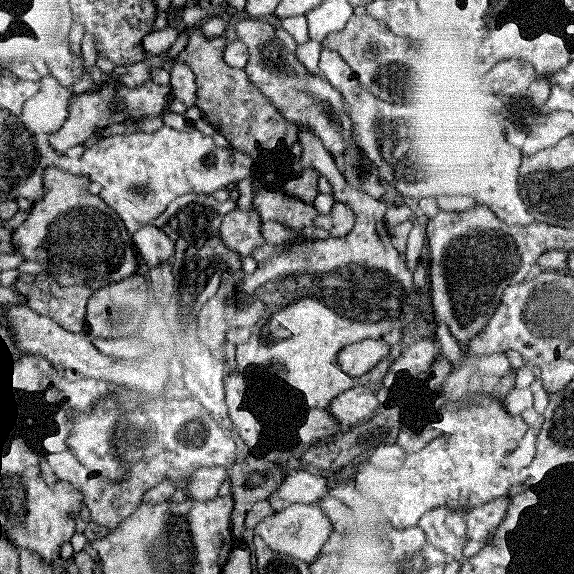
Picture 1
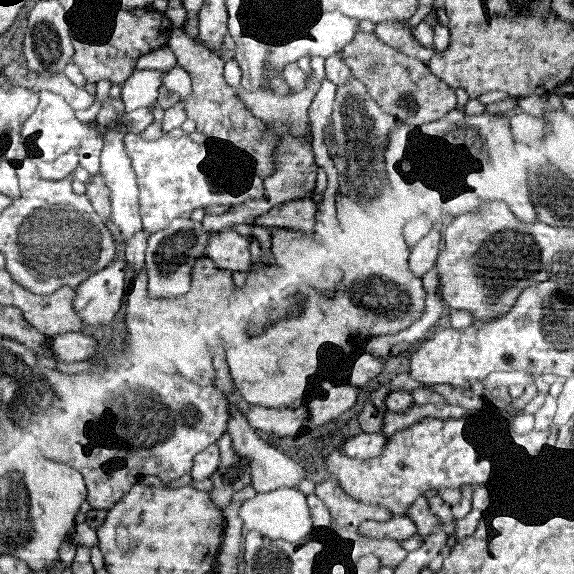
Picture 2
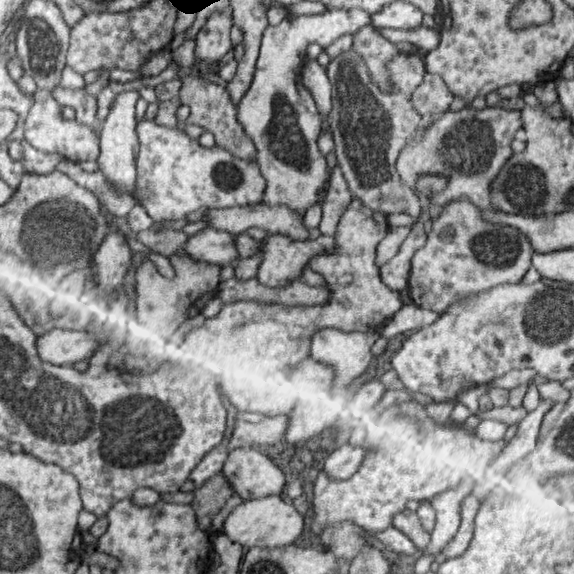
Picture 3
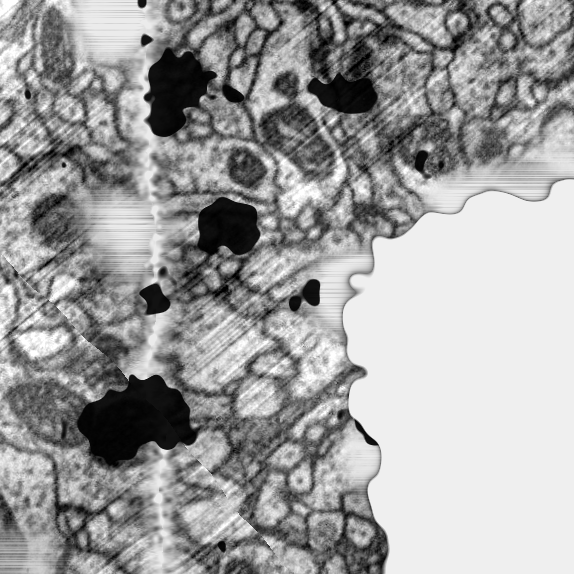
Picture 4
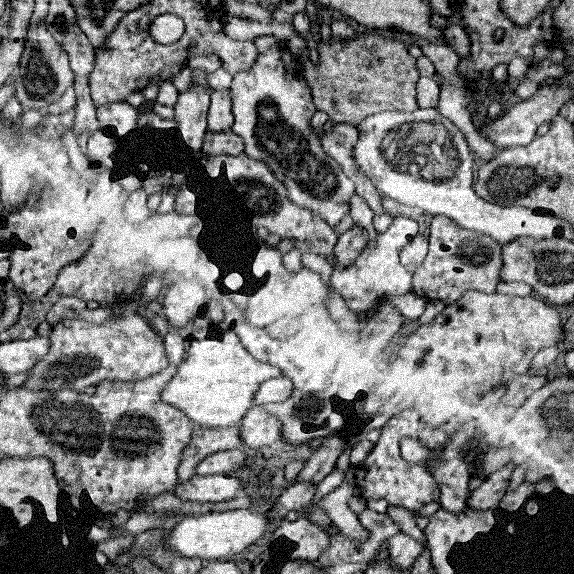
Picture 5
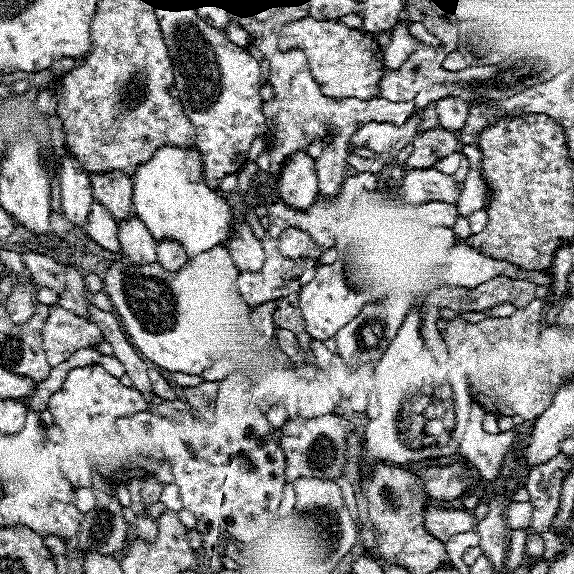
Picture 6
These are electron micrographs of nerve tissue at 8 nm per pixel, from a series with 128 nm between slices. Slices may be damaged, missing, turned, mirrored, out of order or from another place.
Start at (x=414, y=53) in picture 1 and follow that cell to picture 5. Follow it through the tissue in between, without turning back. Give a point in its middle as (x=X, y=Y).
(x=428, y=90)

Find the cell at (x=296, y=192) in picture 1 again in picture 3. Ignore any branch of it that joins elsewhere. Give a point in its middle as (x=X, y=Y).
(x=236, y=220)

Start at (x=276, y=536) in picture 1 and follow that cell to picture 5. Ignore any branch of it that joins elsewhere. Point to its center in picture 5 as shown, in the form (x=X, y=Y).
(x=215, y=537)

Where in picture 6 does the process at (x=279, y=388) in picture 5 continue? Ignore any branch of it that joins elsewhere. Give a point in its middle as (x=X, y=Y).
(x=169, y=256)

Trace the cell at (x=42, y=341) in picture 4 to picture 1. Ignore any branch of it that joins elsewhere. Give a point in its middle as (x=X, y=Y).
(x=131, y=347)

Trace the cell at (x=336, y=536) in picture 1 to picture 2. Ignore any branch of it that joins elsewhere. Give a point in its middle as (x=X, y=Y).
(x=321, y=515)

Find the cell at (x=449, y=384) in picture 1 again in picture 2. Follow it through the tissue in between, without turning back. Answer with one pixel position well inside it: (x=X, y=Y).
(x=497, y=379)

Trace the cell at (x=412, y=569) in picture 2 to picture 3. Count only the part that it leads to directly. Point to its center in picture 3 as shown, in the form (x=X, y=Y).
(x=448, y=505)

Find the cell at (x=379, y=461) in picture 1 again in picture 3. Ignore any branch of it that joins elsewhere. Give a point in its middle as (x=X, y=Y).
(x=344, y=462)

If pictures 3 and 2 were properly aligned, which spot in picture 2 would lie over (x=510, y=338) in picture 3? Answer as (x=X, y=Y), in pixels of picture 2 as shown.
(x=529, y=338)

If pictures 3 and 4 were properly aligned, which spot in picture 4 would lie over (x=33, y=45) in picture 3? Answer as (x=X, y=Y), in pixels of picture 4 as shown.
(x=52, y=30)

